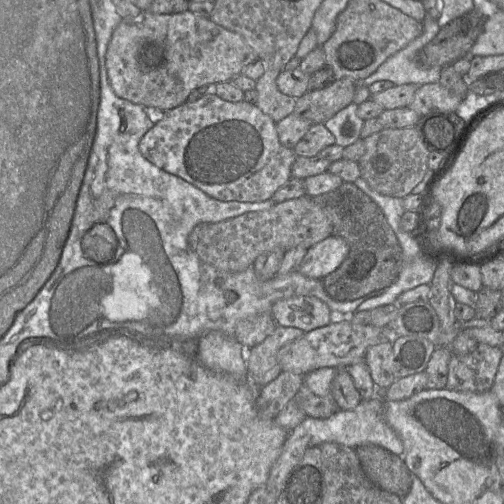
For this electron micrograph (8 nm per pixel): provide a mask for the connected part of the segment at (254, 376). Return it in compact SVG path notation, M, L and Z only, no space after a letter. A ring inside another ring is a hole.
M277 326L263 342L247 353L247 380L261 389L282 372L278 362L279 350L298 339L304 332L298 328Z

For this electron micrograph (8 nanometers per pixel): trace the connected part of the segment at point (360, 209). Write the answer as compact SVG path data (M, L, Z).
M346 181L330 192L309 197L326 213L331 224L332 235L342 237L349 246L348 255L340 266L322 279L326 293L337 302L350 302L392 285L397 280L402 267L402 250L396 234L378 204L354 183Z

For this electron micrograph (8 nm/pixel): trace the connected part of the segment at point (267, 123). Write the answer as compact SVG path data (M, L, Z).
M211 93L164 111L162 119L144 134L138 147L156 167L225 202L271 199L291 178L291 168L298 157L293 149L280 143L276 122L256 105L244 100L229 102Z

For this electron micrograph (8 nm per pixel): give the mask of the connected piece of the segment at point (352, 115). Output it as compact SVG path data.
M350 103L324 122L325 127L333 134L336 145L345 148L360 139L364 120L357 115L357 108L357 104Z

